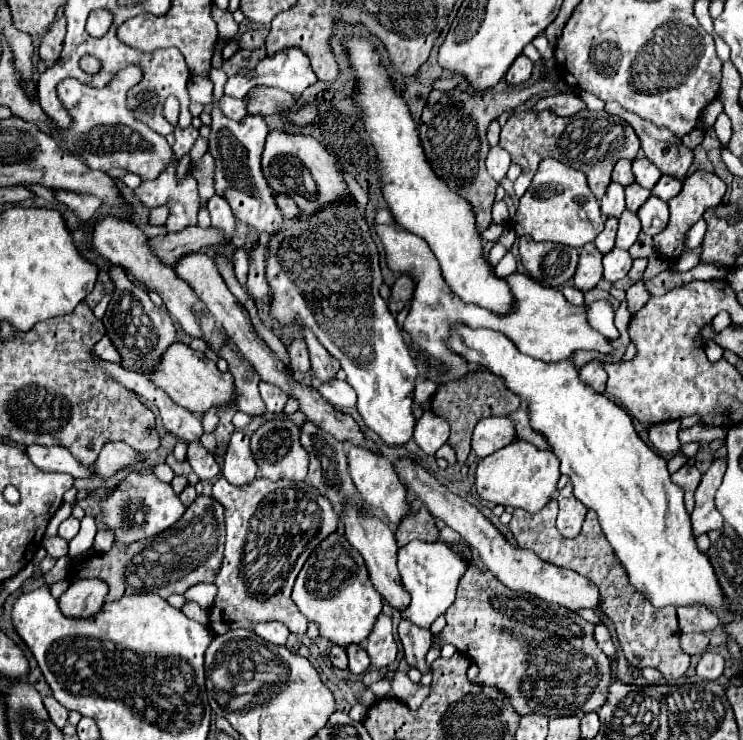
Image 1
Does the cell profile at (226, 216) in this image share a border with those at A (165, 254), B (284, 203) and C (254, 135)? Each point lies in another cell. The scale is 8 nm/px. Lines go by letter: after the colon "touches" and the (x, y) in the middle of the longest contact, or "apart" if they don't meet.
A: touches (222, 230)
B: apart
C: touches (228, 203)

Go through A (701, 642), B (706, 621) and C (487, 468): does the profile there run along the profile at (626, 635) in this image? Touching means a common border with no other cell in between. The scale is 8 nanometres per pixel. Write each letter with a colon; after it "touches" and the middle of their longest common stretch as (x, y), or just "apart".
A: touches (681, 648)
B: touches (677, 621)
C: touches (536, 511)

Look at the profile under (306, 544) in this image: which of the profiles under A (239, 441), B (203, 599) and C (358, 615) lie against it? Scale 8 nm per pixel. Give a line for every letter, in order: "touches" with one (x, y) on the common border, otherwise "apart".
A: touches (234, 483)
B: touches (215, 596)
C: touches (299, 572)

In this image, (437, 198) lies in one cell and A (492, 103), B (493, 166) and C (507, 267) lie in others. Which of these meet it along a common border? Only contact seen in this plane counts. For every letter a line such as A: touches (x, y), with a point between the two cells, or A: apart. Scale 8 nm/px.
A: touches (444, 182)
B: apart
C: touches (496, 274)

